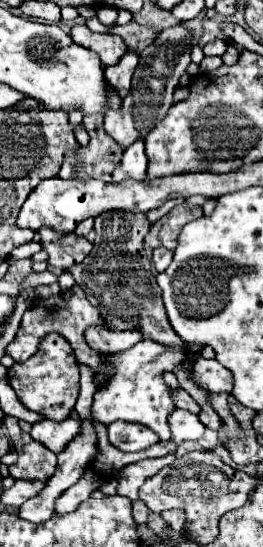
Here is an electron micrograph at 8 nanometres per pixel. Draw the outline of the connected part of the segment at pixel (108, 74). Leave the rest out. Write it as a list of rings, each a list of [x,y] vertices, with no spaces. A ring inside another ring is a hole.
[[[129,50],[119,60],[119,64],[103,68],[103,76],[107,78],[107,84],[119,94],[119,98],[123,98],[125,94],[129,94],[129,90],[131,90],[131,78],[133,78],[133,72],[135,72],[137,64],[139,64],[139,56]]]

